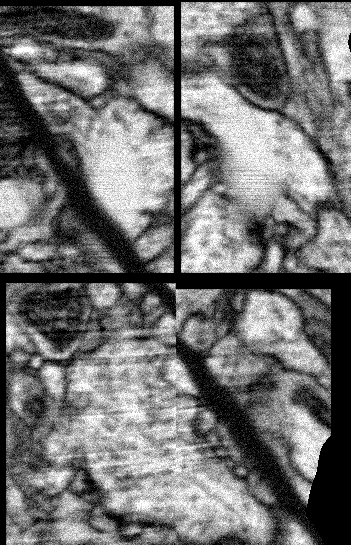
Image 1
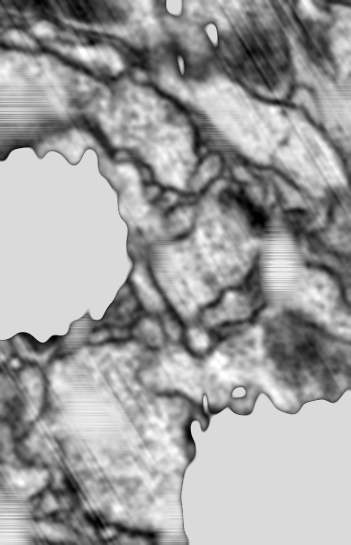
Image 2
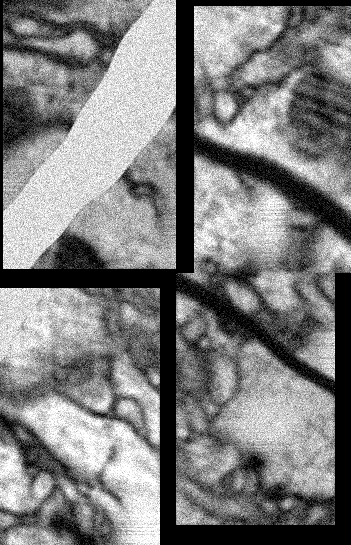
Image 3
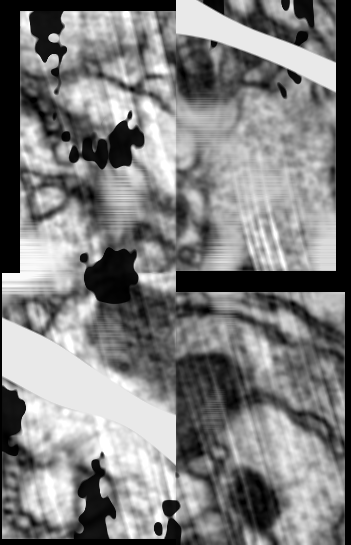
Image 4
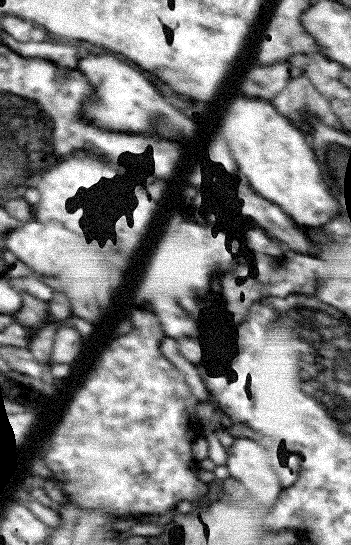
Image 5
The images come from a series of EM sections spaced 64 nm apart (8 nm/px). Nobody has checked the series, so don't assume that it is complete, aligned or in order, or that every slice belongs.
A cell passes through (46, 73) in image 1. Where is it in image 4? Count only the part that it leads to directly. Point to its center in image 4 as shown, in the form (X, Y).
(294, 331)

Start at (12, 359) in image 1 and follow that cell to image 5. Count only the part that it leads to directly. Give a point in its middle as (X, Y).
(67, 345)

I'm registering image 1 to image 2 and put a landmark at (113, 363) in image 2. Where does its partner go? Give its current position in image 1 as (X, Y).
(134, 362)

